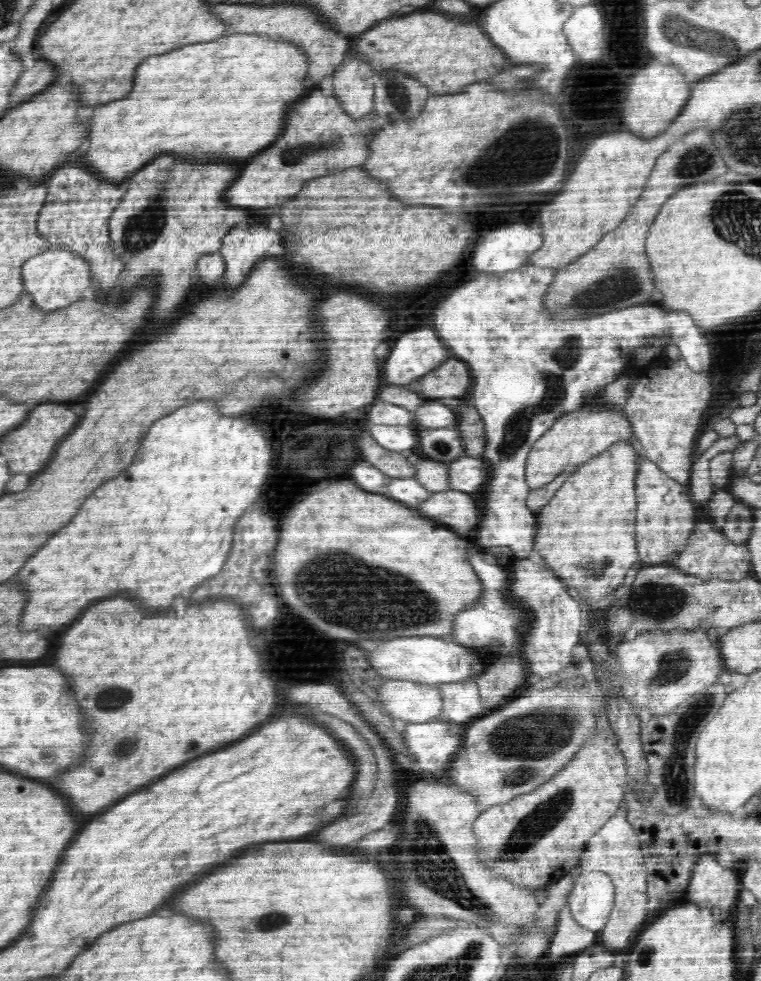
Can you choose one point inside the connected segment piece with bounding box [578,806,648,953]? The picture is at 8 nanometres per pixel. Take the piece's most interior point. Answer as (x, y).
(614, 849)

